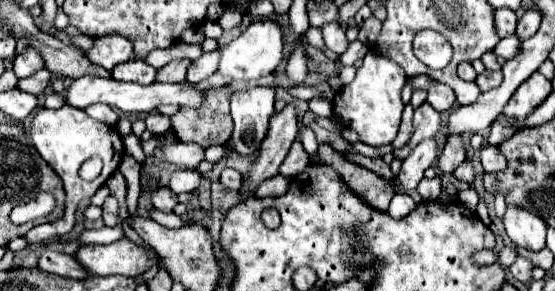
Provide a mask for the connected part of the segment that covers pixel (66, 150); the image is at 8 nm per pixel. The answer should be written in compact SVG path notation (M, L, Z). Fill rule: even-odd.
M70 104L62 106L60 110L46 110L46 108L40 108L36 112L36 118L32 120L32 126L30 126L30 136L34 140L34 146L36 150L40 152L40 156L56 170L56 174L62 178L64 182L64 190L66 190L66 204L64 204L64 216L54 220L54 222L46 222L46 224L40 224L36 228L32 228L24 238L32 244L32 242L44 242L54 236L62 236L68 234L74 226L74 212L78 208L78 204L90 196L96 194L96 190L112 176L112 172L118 168L122 156L124 156L124 146L122 146L122 138L120 134L116 132L116 128L108 126L108 124L102 124L94 118L90 118L86 112L78 110L78 108L72 108ZM76 156L86 156L92 158L92 156L100 156L104 160L104 168L102 168L102 174L92 180L92 182L86 182L78 176L78 170L82 166L84 160L76 160Z

